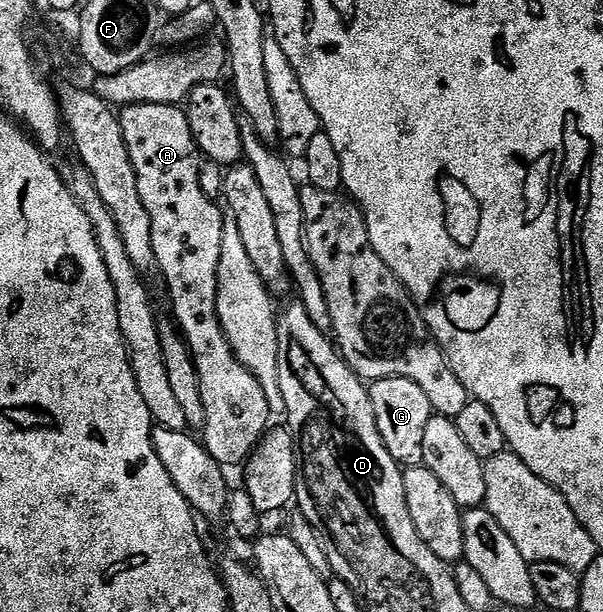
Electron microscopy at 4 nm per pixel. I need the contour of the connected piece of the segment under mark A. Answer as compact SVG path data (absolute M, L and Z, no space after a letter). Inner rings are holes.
M130 103L128 107L122 108L118 112L118 122L121 127L121 133L124 137L124 147L127 150L129 161L133 167L133 173L137 179L137 193L141 199L141 205L144 206L145 213L151 219L151 237L153 243L153 253L157 257L157 265L161 265L161 273L167 282L166 298L171 298L171 311L173 322L179 329L179 334L187 343L187 349L191 353L191 360L195 366L197 381L201 395L201 402L204 406L205 419L201 428L201 442L207 448L207 452L211 454L216 461L224 468L230 469L238 465L243 465L251 455L251 451L258 445L259 439L265 430L269 427L267 418L273 415L269 401L265 401L265 389L261 389L261 385L257 385L257 379L239 361L235 359L229 341L225 337L225 333L219 328L219 318L217 317L217 285L219 284L219 261L221 259L221 233L223 232L223 224L225 222L224 212L221 210L218 202L211 203L212 196L203 190L199 182L199 170L201 166L201 156L198 147L195 146L195 138L189 129L189 121L187 120L186 110L182 106L166 103L165 105L153 105L152 103Z

